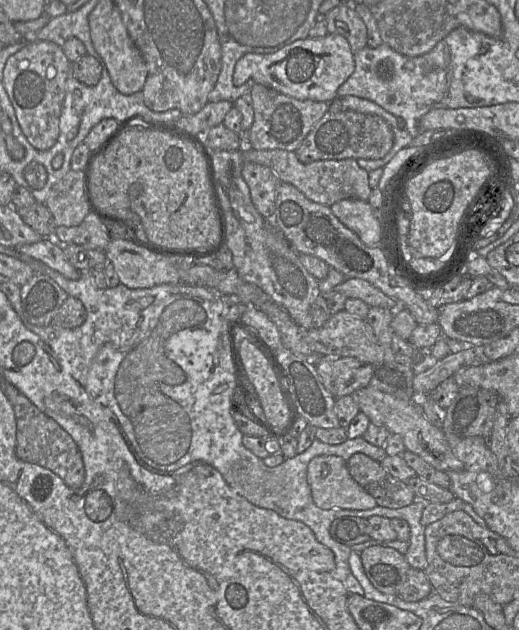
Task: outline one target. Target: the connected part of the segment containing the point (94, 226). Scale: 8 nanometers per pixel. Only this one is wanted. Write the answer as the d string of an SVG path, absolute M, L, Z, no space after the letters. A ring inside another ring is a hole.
M89 212L78 226L56 226L53 238L61 245L77 244L87 250L105 250L111 240L105 224L97 214Z

